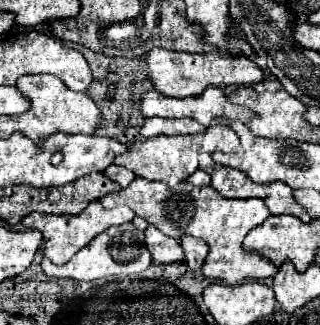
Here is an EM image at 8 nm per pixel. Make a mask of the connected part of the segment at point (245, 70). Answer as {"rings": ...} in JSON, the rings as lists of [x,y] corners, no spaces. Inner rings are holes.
{"rings":[[[154,48],[148,54],[144,54],[144,62],[148,66],[148,78],[152,86],[174,98],[186,98],[186,96],[198,96],[206,86],[220,86],[220,84],[256,84],[262,82],[260,68],[244,56],[232,56],[228,52],[220,50],[208,50],[202,54],[190,54],[190,52],[172,52],[164,48]]]}

